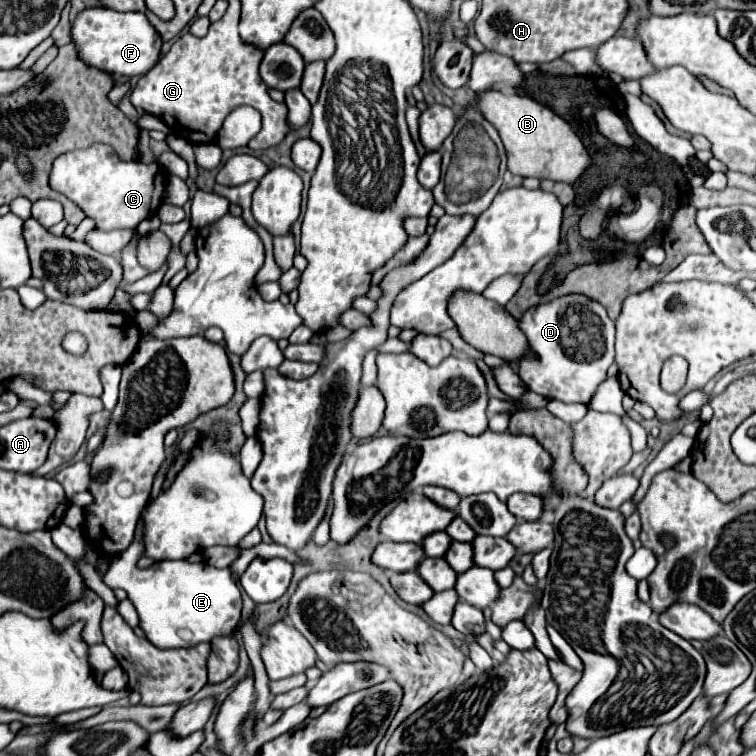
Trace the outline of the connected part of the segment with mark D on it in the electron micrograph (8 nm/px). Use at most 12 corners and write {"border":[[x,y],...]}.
{"border":[[585,296],[519,320],[539,360],[519,376],[589,404],[613,364],[615,324]]}

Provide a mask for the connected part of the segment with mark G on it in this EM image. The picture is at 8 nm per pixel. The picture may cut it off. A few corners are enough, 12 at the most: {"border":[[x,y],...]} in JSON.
{"border":[[241,2],[183,34],[139,78],[133,106],[191,144],[253,106],[261,150],[287,134],[287,106],[239,38]]}

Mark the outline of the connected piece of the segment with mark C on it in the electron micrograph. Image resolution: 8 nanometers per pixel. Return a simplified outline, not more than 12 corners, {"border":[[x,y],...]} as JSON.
{"border":[[93,144],[53,162],[51,188],[99,230],[137,228],[163,204],[157,162]]}

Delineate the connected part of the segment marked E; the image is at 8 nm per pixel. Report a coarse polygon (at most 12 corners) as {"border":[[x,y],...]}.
{"border":[[137,540],[103,582],[123,588],[147,640],[189,648],[235,632],[229,568],[163,560]]}

